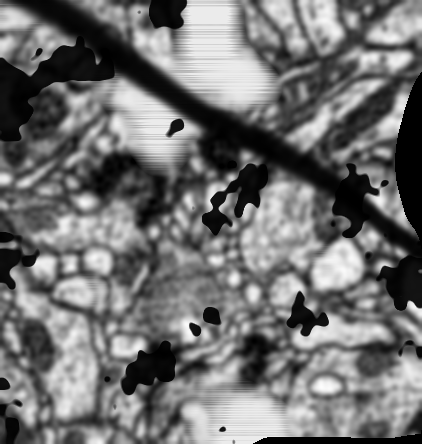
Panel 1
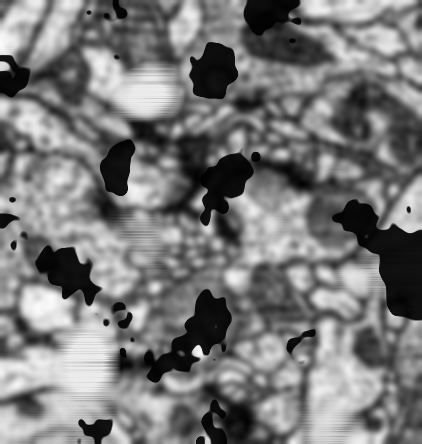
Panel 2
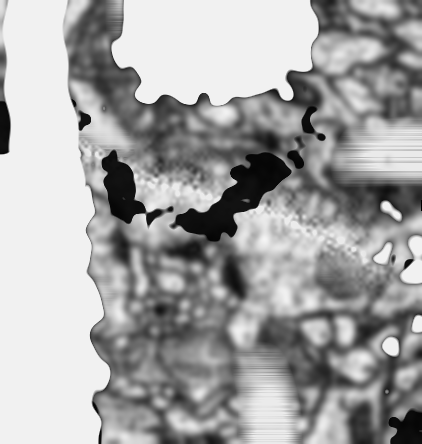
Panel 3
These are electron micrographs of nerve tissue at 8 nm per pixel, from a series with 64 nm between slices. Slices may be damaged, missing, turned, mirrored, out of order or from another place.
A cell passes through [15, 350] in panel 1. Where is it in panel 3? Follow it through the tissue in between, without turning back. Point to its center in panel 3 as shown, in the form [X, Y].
[406, 378]

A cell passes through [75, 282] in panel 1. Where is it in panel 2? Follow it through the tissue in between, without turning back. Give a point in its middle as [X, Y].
[346, 306]

